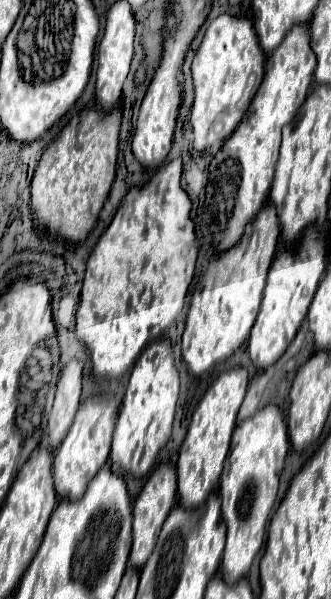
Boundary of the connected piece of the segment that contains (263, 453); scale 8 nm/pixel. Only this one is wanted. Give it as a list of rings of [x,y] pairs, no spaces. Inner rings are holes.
[[[268,404],[254,416],[242,420],[230,444],[226,468],[220,476],[220,498],[222,498],[222,520],[228,528],[226,548],[222,556],[222,572],[228,582],[244,578],[250,570],[254,556],[258,554],[268,524],[270,510],[276,502],[280,472],[288,454],[288,432],[286,422],[278,406]]]

